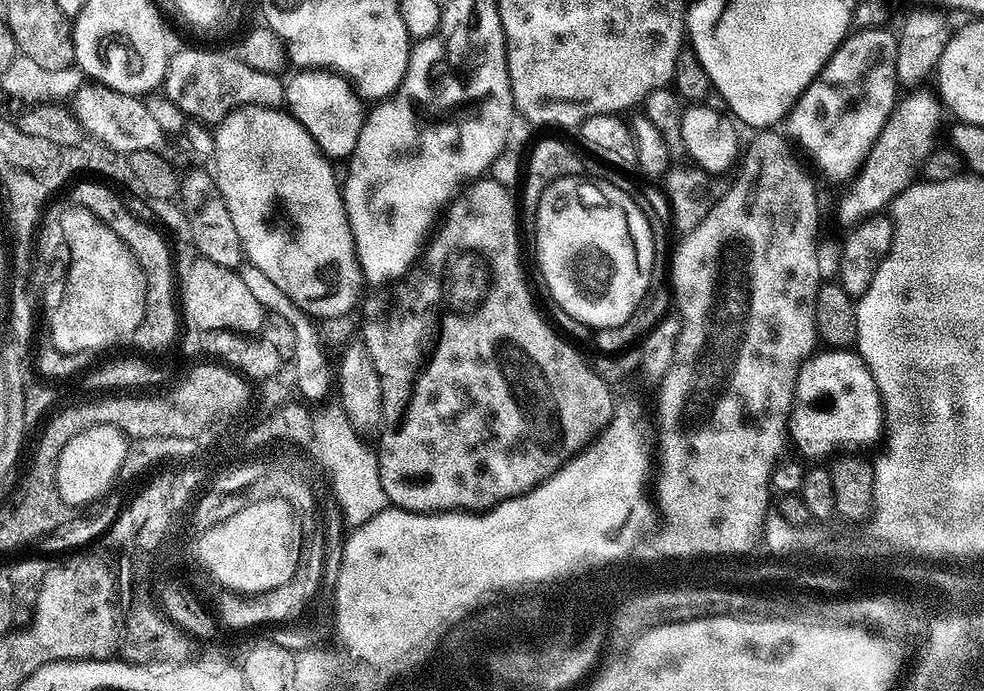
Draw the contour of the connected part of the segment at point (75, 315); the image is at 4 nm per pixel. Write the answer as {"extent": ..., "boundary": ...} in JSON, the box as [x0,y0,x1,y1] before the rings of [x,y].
{"extent":[54,206,141,354],"boundary":[[[68,206],[61,214],[58,225],[67,233],[72,244],[72,285],[64,308],[56,312],[56,338],[54,343],[65,354],[86,354],[93,346],[110,344],[122,330],[135,327],[138,319],[138,270],[141,265],[134,254],[90,210]]]}

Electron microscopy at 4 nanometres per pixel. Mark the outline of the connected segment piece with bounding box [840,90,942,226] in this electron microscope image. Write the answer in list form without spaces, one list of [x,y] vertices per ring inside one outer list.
[[[912,90],[907,93],[909,96],[901,95],[886,126],[882,126],[882,134],[878,134],[870,154],[851,183],[848,197],[840,204],[840,216],[848,226],[855,226],[873,214],[883,213],[892,199],[921,175],[926,158],[937,147],[942,101],[935,91],[922,91]]]

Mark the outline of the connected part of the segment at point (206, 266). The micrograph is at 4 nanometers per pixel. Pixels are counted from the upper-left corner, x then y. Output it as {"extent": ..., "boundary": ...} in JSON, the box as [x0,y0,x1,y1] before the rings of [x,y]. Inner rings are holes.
{"extent":[180,258,266,333],"boundary":[[[198,258],[194,266],[186,268],[187,286],[180,291],[181,296],[188,300],[191,315],[199,324],[215,327],[247,328],[259,333],[264,326],[266,315],[264,308],[250,295],[246,282],[242,282],[239,271],[218,266],[218,262],[210,262]]]}

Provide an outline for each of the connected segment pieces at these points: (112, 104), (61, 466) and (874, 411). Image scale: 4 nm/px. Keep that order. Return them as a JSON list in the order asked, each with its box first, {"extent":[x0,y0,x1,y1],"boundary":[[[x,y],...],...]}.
[{"extent":[70,82,164,152],"boundary":[[[85,82],[70,97],[70,112],[93,140],[99,141],[114,152],[154,152],[163,149],[164,132],[160,129],[155,114],[144,103],[141,97],[115,92],[105,88],[103,84]]]},{"extent":[56,425,130,506],"boundary":[[[94,425],[74,434],[56,463],[56,489],[64,504],[79,506],[106,495],[117,483],[120,467],[127,454],[130,440],[127,435],[112,425]]]},{"extent":[790,350,884,456],"boundary":[[[820,350],[800,368],[796,379],[796,403],[792,408],[790,440],[806,456],[824,456],[827,452],[848,450],[851,444],[872,444],[884,431],[884,403],[866,362],[855,350]]]}]

